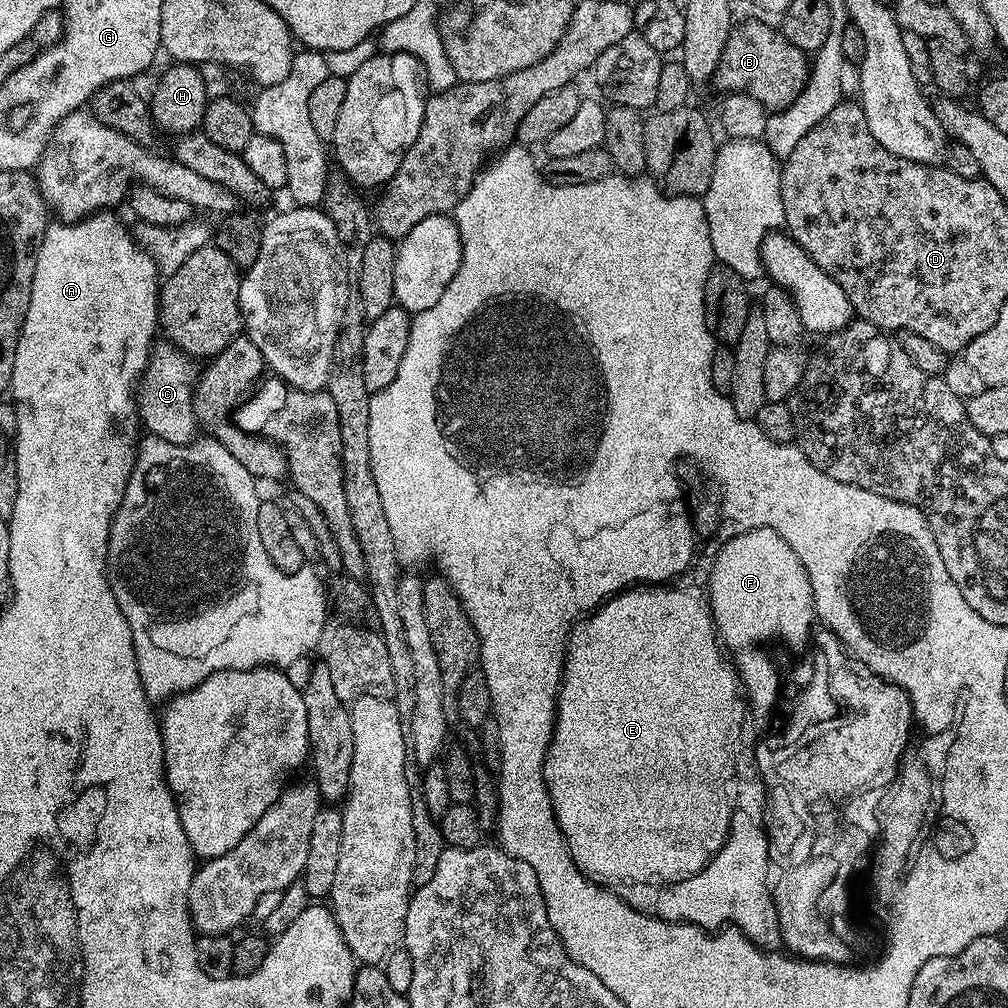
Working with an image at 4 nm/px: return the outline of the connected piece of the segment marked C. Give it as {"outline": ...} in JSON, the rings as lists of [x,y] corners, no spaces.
{"outline":[[[167,342],[160,343],[157,343],[154,348],[154,367],[139,381],[136,388],[140,422],[143,431],[149,436],[157,436],[175,444],[190,444],[198,436],[192,401],[192,389],[196,387],[198,364],[178,346]]]}

